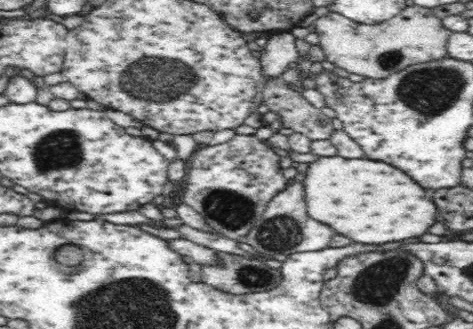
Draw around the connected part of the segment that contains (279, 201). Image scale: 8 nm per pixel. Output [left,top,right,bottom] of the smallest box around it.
[240,181,334,258]

